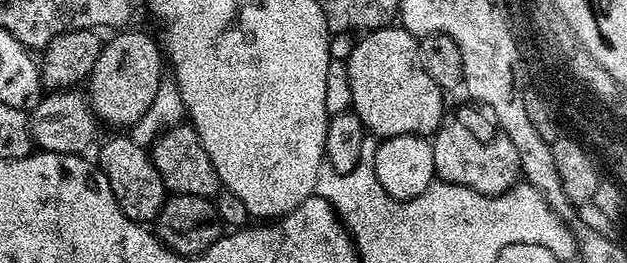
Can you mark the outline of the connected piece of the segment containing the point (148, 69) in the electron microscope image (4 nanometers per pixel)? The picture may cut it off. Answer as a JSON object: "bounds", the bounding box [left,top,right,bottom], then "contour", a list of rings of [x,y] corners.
{"bounds":[86,29,166,129],"contour":[[[124,29],[112,40],[105,42],[98,53],[98,61],[94,61],[94,69],[88,74],[86,80],[86,98],[92,112],[95,113],[97,120],[101,124],[109,123],[112,129],[130,129],[139,120],[146,109],[153,104],[154,97],[157,96],[159,85],[166,77],[166,59],[162,54],[161,46],[155,38],[152,39],[144,31],[132,31]]]}

